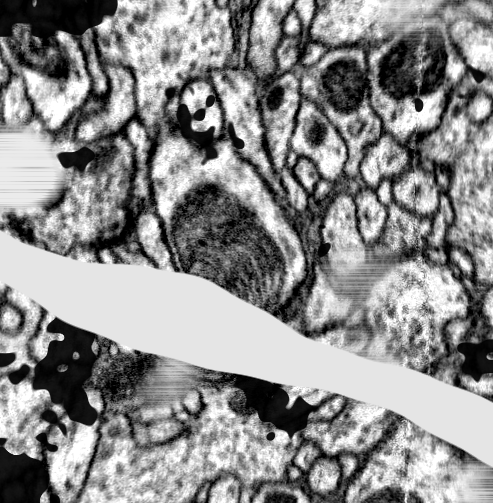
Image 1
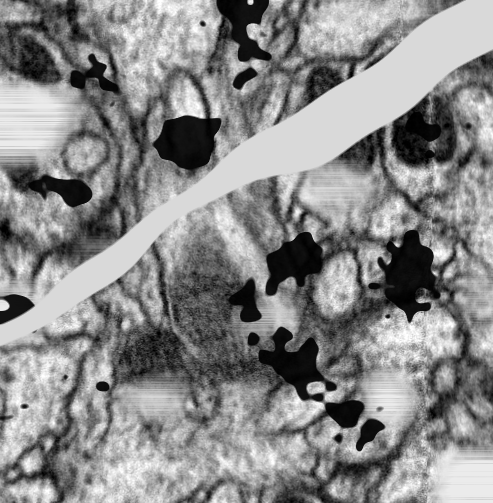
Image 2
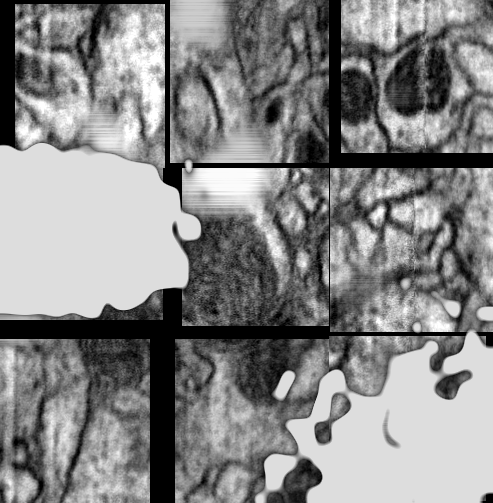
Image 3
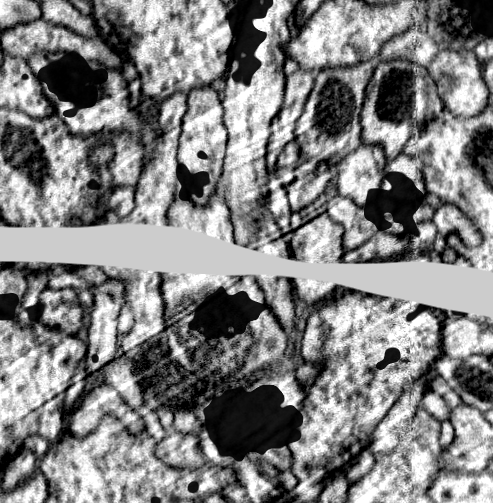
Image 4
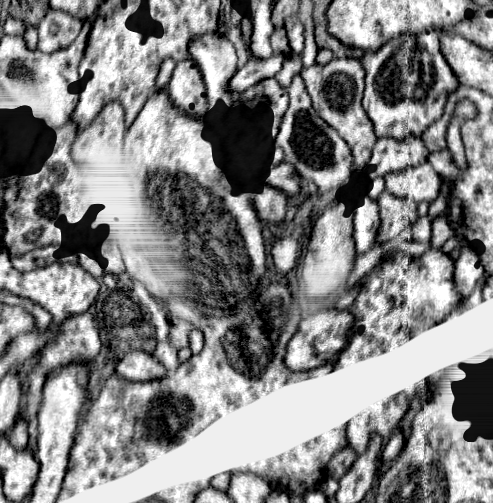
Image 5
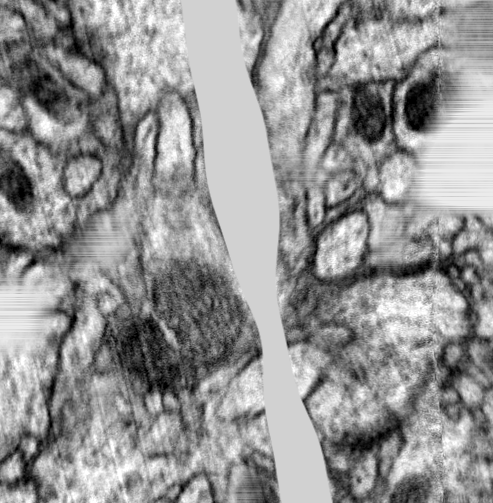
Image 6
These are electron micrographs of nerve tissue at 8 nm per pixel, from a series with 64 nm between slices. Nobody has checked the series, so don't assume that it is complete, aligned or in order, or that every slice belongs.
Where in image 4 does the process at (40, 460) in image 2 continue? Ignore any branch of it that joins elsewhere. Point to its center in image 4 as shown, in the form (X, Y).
(25, 464)

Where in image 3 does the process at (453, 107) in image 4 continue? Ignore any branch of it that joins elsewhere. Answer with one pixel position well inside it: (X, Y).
(489, 73)

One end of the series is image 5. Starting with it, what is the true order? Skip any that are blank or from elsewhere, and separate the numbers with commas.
5, 3, 1, 2, 6, 4

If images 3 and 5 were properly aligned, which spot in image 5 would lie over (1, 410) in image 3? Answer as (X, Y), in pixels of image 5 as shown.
(4, 379)

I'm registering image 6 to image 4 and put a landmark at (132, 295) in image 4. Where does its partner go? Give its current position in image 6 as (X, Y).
(119, 272)

